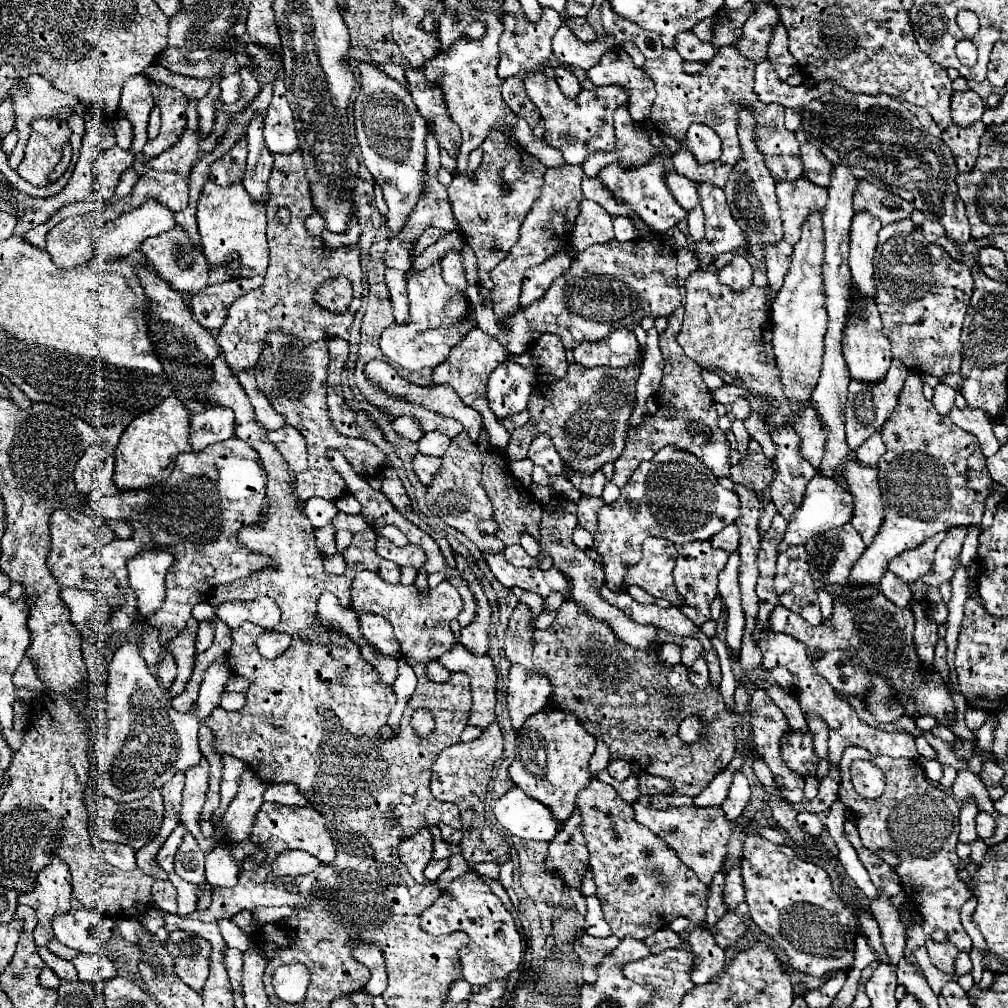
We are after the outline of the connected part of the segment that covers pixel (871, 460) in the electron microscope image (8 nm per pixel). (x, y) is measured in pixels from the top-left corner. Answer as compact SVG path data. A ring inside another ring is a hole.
M878 432L878 434L870 436L870 440L866 444L862 444L862 448L858 448L856 458L862 466L876 466L882 454L884 454L884 444L882 444L882 436Z

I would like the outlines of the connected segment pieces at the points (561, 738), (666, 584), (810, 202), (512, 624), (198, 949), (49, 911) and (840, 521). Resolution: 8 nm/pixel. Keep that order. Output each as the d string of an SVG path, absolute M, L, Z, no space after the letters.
M538 712L526 720L516 736L516 758L510 764L510 778L526 796L550 808L554 822L562 826L574 812L576 794L592 780L588 760L594 748L596 738L584 730L572 712Z
M646 538L644 558L626 570L626 584L636 584L656 598L668 600L680 608L678 592L674 588L672 570L676 564L676 546L666 538Z
M802 176L794 182L776 184L776 194L778 194L778 204L782 208L784 240L796 244L800 240L800 228L806 222L806 218L814 212L824 210L828 200L828 190L812 184Z
M522 604L514 608L514 614L510 616L506 638L504 638L504 652L506 660L510 664L520 664L526 668L526 672L532 672L532 648L534 648L534 626L530 618L530 610Z
M176 930L170 932L166 948L176 962L178 978L192 990L201 991L209 975L210 952L212 952L210 942L192 932Z
M52 858L52 862L44 868L36 878L36 888L30 894L18 896L20 904L26 904L36 910L38 924L34 928L36 946L46 946L52 938L52 918L58 914L66 914L70 908L72 892L70 892L70 872L66 864Z
M814 476L806 488L806 494L804 494L804 500L802 504L798 506L798 510L792 514L792 520L788 524L788 530L786 530L786 536L782 540L782 544L778 546L782 552L782 548L790 546L790 544L806 544L812 536L816 536L818 532L826 532L826 530L832 530L832 528L838 528L838 526L844 526L846 522L852 520L852 510L854 510L854 500L852 500L852 494L842 486L838 484L836 480L830 480L826 476Z

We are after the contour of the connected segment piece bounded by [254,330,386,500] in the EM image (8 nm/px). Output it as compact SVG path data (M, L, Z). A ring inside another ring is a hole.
M280 330L268 332L264 350L254 370L256 370L256 384L268 396L272 408L288 424L298 428L306 440L308 470L296 474L298 496L302 500L308 500L314 496L334 500L342 496L342 492L346 494L346 484L342 484L342 478L338 476L338 472L334 472L334 468L330 468L330 462L326 460L326 448L338 448L346 456L350 466L362 478L368 478L370 472L376 472L384 466L384 458L386 458L384 452L380 452L376 446L372 446L366 440L340 436L330 422L328 406L326 406L326 370L328 370L326 340L318 340L306 346L296 338L286 338L286 332L280 332Z

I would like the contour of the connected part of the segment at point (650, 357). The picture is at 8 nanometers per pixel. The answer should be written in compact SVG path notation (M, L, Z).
M650 328L648 330L648 342L646 342L646 358L644 358L642 374L640 374L638 386L636 386L636 404L634 404L628 426L640 426L642 424L642 418L644 418L642 414L648 412L646 398L656 392L660 378L662 378L662 352L658 348L656 328Z

